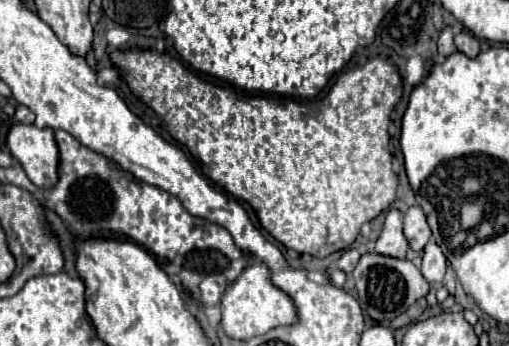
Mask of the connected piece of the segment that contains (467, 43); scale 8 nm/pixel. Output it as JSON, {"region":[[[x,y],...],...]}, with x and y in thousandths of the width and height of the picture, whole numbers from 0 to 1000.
{"region":[[[910,87],[910,92],[902,92],[894,104],[894,133],[898,133],[902,150],[910,150],[921,168],[933,168],[941,156],[941,145],[945,145],[941,139],[941,116],[925,92],[917,92],[917,87]]]}

